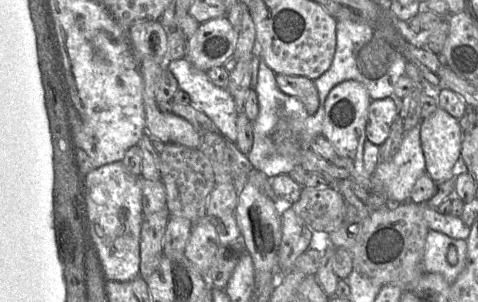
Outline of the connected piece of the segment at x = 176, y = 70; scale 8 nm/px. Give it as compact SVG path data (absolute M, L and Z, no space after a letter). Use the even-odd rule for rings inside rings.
M187 58L168 61L165 64L165 68L177 79L179 89L189 94L192 105L210 118L228 140L236 144L237 107L228 90L214 85L207 73L195 67Z

